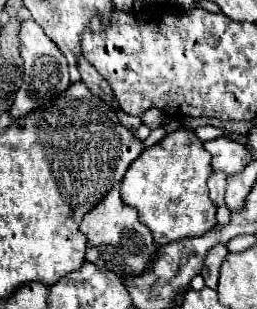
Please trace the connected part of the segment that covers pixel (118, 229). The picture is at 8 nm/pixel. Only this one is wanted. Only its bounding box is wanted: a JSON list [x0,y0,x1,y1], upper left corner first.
[80,186,158,276]

